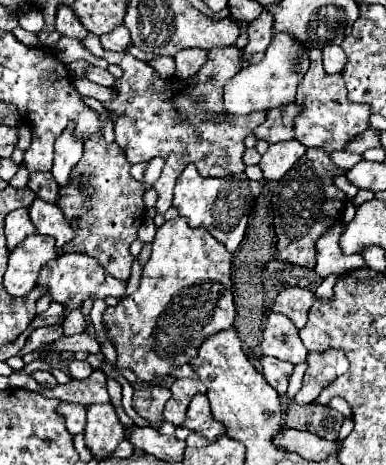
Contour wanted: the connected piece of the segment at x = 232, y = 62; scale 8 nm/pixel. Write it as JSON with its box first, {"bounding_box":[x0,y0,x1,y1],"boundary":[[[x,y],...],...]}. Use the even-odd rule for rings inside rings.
{"bounding_box":[83,34,267,212],"boundary":[[[89,34],[83,40],[83,46],[105,58],[109,64],[117,64],[123,70],[123,76],[111,86],[117,96],[109,102],[103,102],[105,110],[115,114],[115,140],[129,156],[131,164],[149,162],[155,156],[165,160],[163,172],[153,188],[159,194],[157,212],[165,212],[173,204],[173,188],[177,178],[181,176],[187,164],[195,164],[203,176],[223,176],[223,174],[239,174],[245,170],[241,160],[245,146],[243,140],[253,132],[265,118],[267,112],[255,112],[247,116],[231,116],[223,108],[223,89],[229,78],[233,78],[239,70],[243,70],[243,50],[235,46],[211,48],[207,52],[207,62],[203,68],[187,78],[161,78],[147,62],[133,58],[129,52],[109,52],[99,46],[99,38]],[[225,114],[223,120],[217,116]]]}

